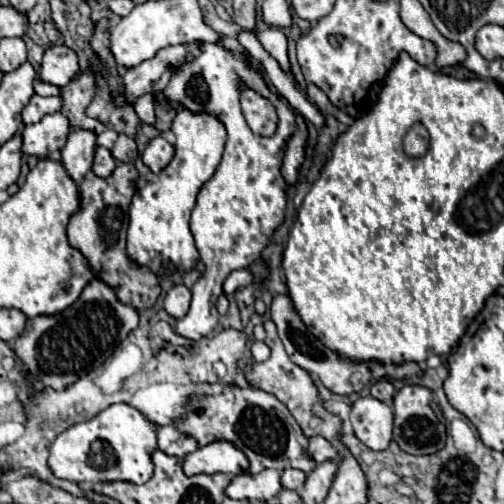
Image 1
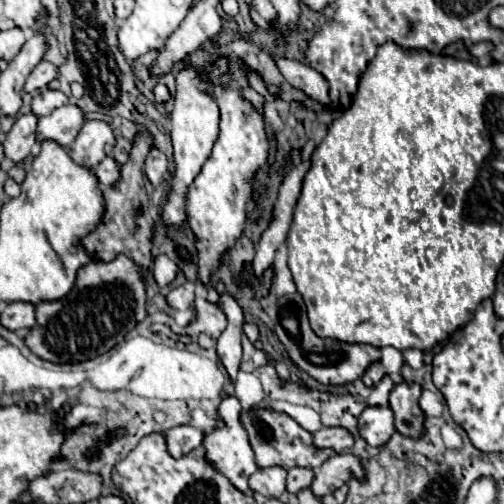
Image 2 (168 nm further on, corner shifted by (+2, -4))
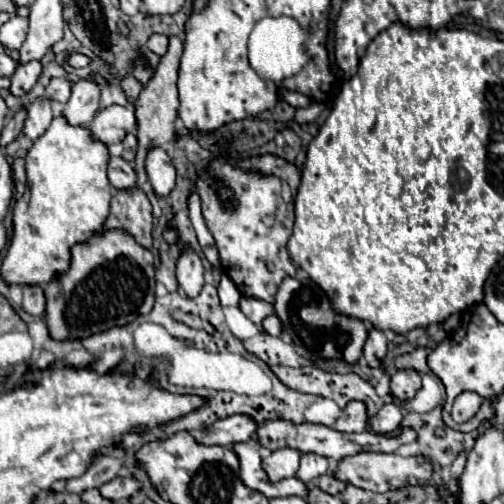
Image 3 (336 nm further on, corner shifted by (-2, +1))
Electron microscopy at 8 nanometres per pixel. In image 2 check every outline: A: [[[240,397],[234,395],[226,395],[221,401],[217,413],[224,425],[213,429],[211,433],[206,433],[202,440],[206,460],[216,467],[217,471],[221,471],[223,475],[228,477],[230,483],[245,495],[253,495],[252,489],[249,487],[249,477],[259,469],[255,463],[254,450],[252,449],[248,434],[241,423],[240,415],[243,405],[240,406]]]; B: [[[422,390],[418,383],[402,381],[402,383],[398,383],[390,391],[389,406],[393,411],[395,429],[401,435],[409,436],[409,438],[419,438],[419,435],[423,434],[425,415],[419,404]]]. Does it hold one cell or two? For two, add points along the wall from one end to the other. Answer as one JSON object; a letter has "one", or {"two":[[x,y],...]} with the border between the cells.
{"A":"one","B":"one"}

